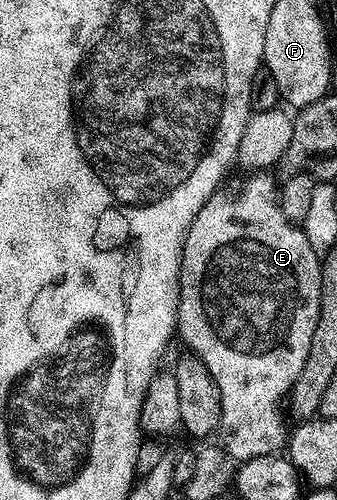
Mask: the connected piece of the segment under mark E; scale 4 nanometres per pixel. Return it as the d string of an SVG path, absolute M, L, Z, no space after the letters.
M257 172L252 175L253 189L249 194L237 194L234 198L221 198L214 196L203 204L203 208L194 216L185 234L185 243L181 249L181 285L183 297L177 304L177 329L179 338L186 342L188 349L207 364L207 372L219 384L221 389L221 424L219 427L220 445L230 458L238 463L246 462L259 456L277 454L286 445L287 428L285 430L285 418L281 415L281 402L289 397L289 391L293 389L295 380L299 380L299 372L303 372L303 364L307 361L307 352L311 348L311 336L315 336L317 317L319 316L319 296L321 295L321 258L315 249L314 243L306 236L300 225L288 222L283 216L280 205L269 193L274 193L268 173Z

